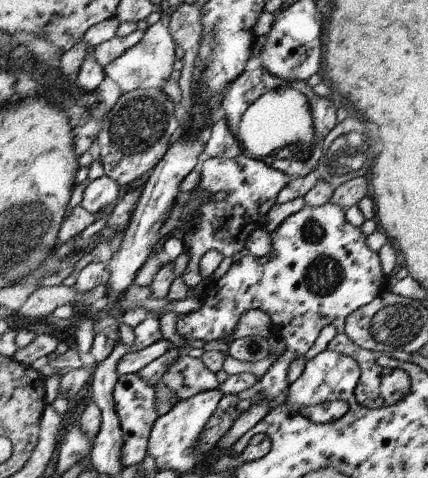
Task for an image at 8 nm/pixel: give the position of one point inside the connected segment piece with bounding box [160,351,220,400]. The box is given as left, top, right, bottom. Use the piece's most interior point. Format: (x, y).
(187, 376)

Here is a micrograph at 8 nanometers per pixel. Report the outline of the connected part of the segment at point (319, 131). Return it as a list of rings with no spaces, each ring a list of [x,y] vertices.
[[[260,64],[249,66],[242,75],[227,86],[221,100],[225,119],[230,130],[237,138],[242,152],[252,159],[263,159],[266,164],[287,173],[291,178],[298,178],[314,172],[319,161],[323,140],[328,132],[337,125],[336,109],[326,97],[318,97],[306,81],[285,81],[272,76]]]

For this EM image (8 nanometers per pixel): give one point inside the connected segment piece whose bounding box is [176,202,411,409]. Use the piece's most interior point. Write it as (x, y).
(320, 269)

